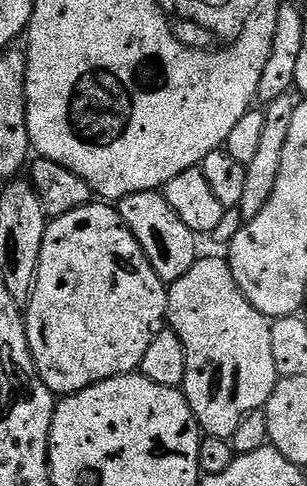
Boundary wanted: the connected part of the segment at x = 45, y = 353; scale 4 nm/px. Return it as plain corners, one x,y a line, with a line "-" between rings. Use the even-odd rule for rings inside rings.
93,202
78,210
70,210
70,214
57,216
49,223
42,238
42,250
36,271
36,285
32,288
32,299
26,305
26,327
32,361
42,378
42,382
52,393
81,392
103,380
135,373
140,367
143,356
146,355
150,342
154,342
154,338
159,332
165,331
167,319
168,288
160,281
154,266
150,266
142,246
138,246
134,234
124,225
124,219
121,218
119,211
111,203

